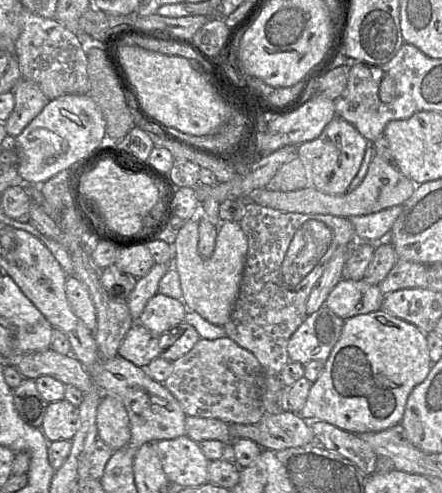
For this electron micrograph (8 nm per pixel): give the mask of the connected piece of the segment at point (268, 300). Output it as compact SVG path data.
M247 202L245 215L239 224L248 240L248 252L239 295L230 319L223 327L230 339L257 358L266 374L278 376L290 361L287 350L289 339L307 317L306 302L310 291L336 249L357 241L355 228L349 218L284 212L254 202Z

